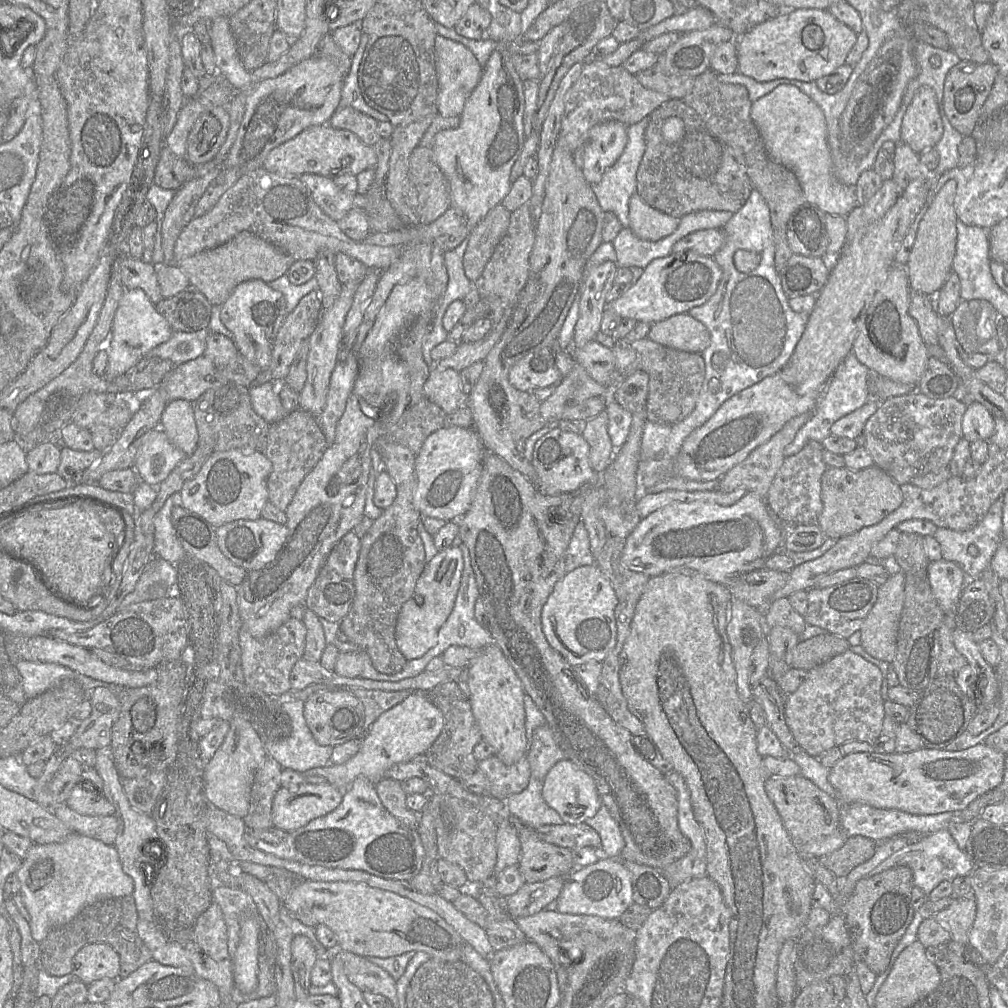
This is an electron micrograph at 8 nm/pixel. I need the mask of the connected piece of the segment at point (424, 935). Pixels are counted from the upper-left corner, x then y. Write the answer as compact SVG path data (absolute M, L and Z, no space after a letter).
M298 879L290 889L282 906L290 913L307 916L318 924L324 924L335 934L338 949L362 957L388 958L409 951L422 951L430 958L454 962L461 960L463 941L458 932L441 916L428 907L394 892L355 882L319 882Z

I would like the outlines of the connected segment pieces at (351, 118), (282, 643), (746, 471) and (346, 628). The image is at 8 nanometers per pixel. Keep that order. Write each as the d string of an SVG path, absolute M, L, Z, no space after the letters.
M350 106L338 108L328 124L335 129L348 130L354 133L368 146L373 147L381 139L377 133L378 121Z
M291 617L278 629L263 638L253 637L243 626L239 630L239 642L241 647L241 663L244 682L253 689L259 690L271 696L282 696L290 687L290 674L295 663L304 655L307 629L304 623Z
M812 412L800 414L789 420L780 431L772 436L767 442L754 449L745 460L732 467L718 482L719 489L731 492L738 488L745 488L748 492L755 492L766 497L769 487L782 466L785 448L793 441L799 429L810 419Z
M382 438L376 442L375 448L381 455L385 471L395 483L397 495L361 538L354 570L355 598L347 615L340 622L340 629L347 640L369 655L378 672L395 674L407 662L395 640L398 615L402 605L412 597L416 582L427 562L423 541L418 532L421 514L413 505L416 455L408 447L383 441Z

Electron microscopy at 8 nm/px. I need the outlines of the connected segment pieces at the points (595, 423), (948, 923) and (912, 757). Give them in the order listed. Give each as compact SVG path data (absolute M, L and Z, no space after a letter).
M603 410L596 417L586 421L582 434L590 446L590 464L598 473L608 468L616 452L608 434L608 421L607 412Z
M973 897L954 898L953 902L934 919L951 934L951 940L968 945L968 933L976 917L976 902Z
M985 743L960 751L921 748L908 753L855 752L843 755L829 769L828 781L841 805L862 803L916 815L959 812L1002 782L1005 758Z

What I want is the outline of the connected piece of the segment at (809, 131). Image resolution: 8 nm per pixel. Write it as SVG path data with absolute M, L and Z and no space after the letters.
M780 85L752 103L751 118L769 158L796 175L806 202L825 214L846 218L857 205L856 188L841 183L833 174L827 126L820 107L797 87Z

